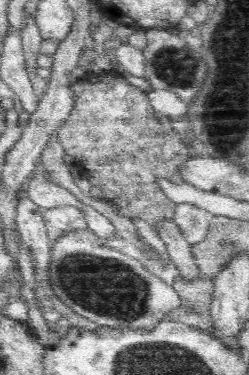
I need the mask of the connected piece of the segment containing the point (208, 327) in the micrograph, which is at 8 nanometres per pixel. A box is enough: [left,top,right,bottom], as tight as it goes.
[167,276,214,335]

